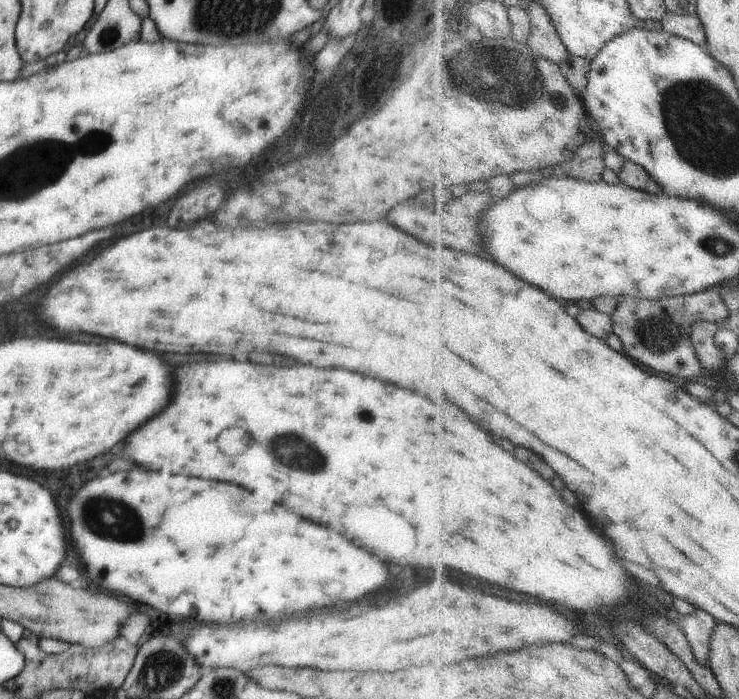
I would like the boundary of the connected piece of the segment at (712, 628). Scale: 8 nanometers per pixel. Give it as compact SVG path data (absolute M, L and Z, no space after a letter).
M698 610L694 616L688 618L688 622L684 622L685 632L694 648L694 654L698 658L700 664L704 666L710 665L710 640L712 634L716 632L718 620L708 614L706 610Z

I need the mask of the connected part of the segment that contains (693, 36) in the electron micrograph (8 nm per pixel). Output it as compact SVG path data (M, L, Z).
M669 12L662 21L666 32L686 37L700 46L708 48L708 34L706 34L706 26L699 12L692 15Z

